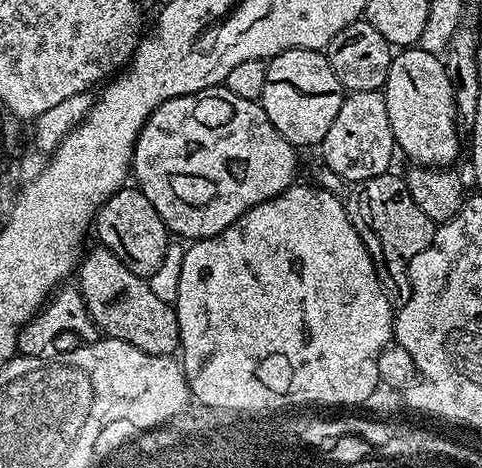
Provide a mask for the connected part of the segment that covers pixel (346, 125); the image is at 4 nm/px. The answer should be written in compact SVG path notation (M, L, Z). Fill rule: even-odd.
M383 90L345 94L342 109L338 109L338 117L334 117L330 129L326 129L326 137L318 145L319 151L324 158L323 166L348 185L389 174L391 167L388 166L392 163L392 154L397 154L398 148L390 129Z

